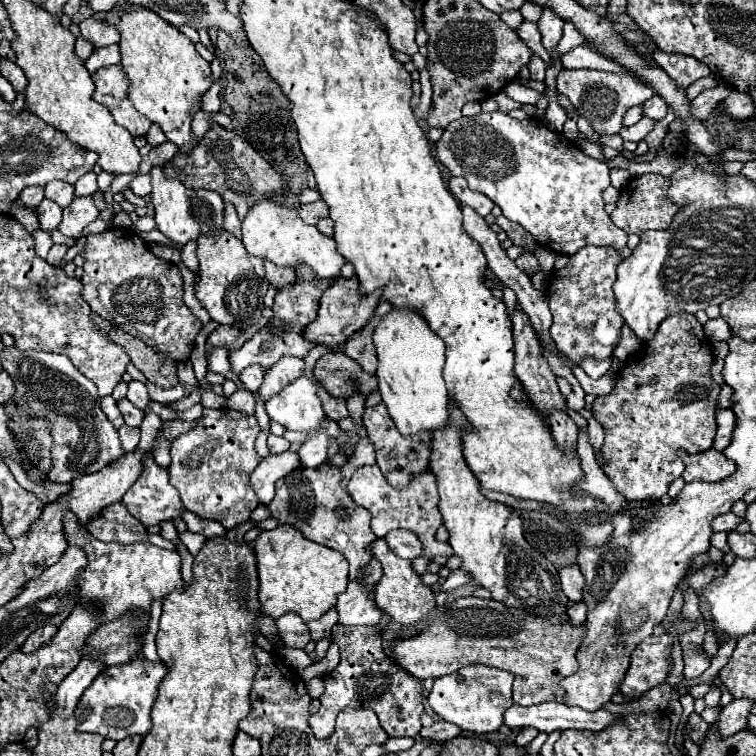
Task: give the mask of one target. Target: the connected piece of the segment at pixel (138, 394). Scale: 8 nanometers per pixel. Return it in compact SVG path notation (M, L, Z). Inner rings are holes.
M130 381L126 399L128 399L134 407L144 409L144 407L148 405L148 401L150 401L150 399L148 399L148 389L146 389L146 385L140 383L140 381Z

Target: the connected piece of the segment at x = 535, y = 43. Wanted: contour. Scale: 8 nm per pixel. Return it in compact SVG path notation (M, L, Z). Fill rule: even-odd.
M524 21L524 23L516 29L516 33L524 39L526 45L532 47L534 53L538 53L538 55L550 65L550 57L548 57L548 51L546 51L546 49L542 47L542 43L540 43L540 31L538 31L538 25L536 25L536 23Z

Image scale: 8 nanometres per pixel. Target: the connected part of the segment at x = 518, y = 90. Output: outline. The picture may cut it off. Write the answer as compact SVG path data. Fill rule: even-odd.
M516 81L508 83L504 91L508 93L510 99L518 103L532 103L532 105L535 105L540 98L540 93L538 91L530 89L530 87L524 87L524 85L516 83Z

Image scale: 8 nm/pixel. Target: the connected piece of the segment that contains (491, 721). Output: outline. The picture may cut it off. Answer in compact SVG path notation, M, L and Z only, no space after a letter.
M482 663L464 665L454 675L444 675L434 681L434 687L428 695L428 705L440 719L458 725L462 731L472 731L478 735L494 733L504 725L504 713L514 703L512 681L514 675L502 669L486 667Z

